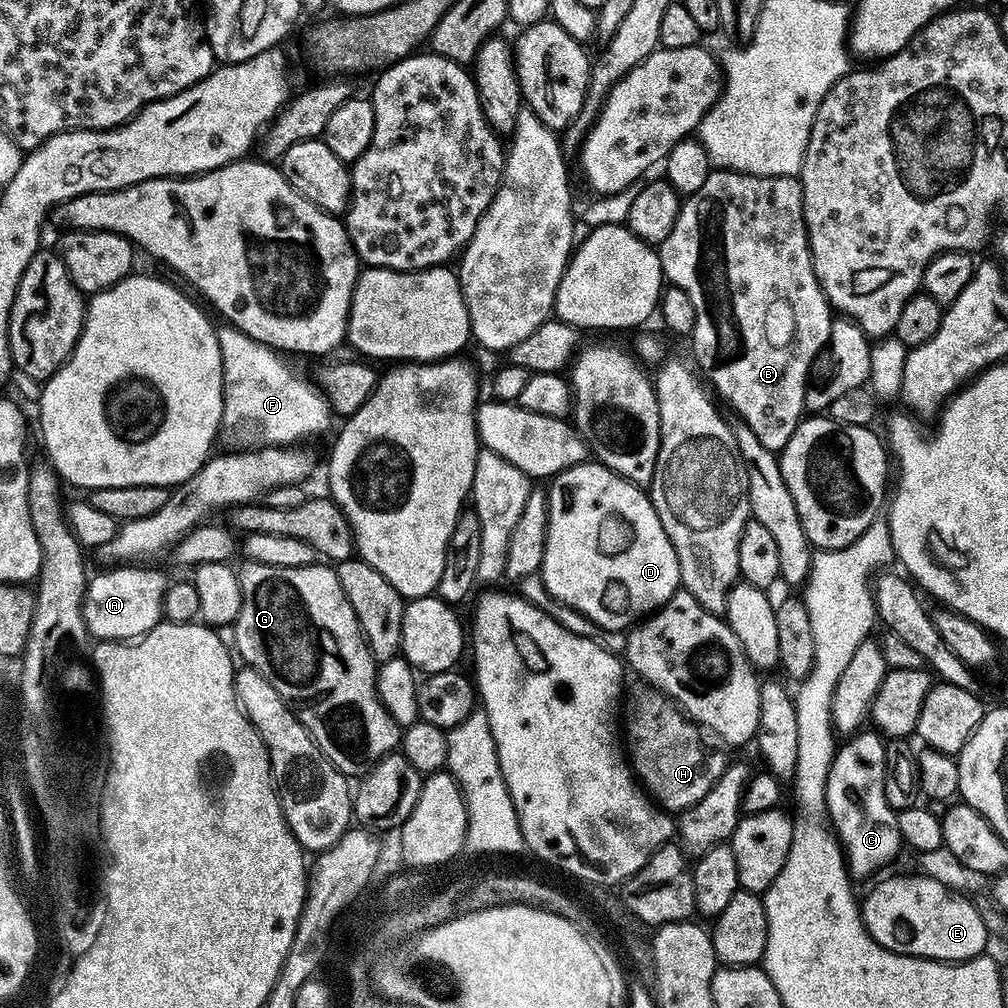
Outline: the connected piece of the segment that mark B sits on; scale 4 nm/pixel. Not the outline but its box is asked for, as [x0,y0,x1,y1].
[708,170,834,454]

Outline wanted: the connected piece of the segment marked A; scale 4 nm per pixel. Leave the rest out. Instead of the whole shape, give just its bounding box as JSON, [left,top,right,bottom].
[83,566,170,642]

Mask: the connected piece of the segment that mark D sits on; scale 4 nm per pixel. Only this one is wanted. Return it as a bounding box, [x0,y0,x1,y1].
[540,462,681,634]

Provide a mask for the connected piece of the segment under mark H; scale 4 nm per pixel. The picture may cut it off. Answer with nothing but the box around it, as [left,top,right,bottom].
[622,686,729,814]

